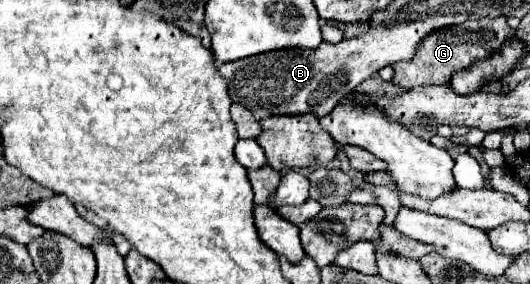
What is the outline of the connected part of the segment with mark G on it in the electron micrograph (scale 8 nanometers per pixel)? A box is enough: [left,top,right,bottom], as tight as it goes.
[392,17,514,89]

